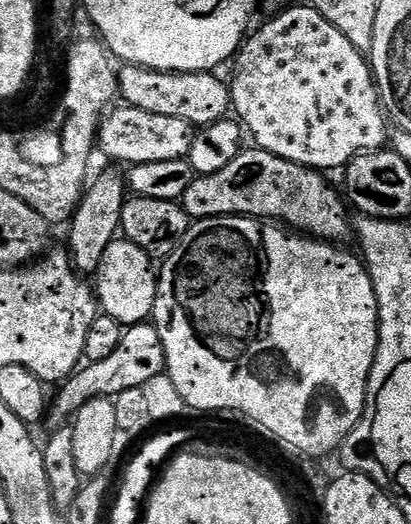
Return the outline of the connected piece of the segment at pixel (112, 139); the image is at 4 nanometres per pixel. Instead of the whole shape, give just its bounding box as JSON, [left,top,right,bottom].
[97,105,196,165]

